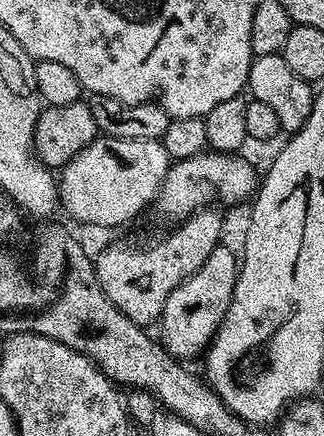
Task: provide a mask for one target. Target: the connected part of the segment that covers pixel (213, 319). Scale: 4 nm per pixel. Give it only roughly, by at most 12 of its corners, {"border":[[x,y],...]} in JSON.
{"border":[[215,250],[166,298],[159,343],[207,349],[236,289],[238,256]]}

